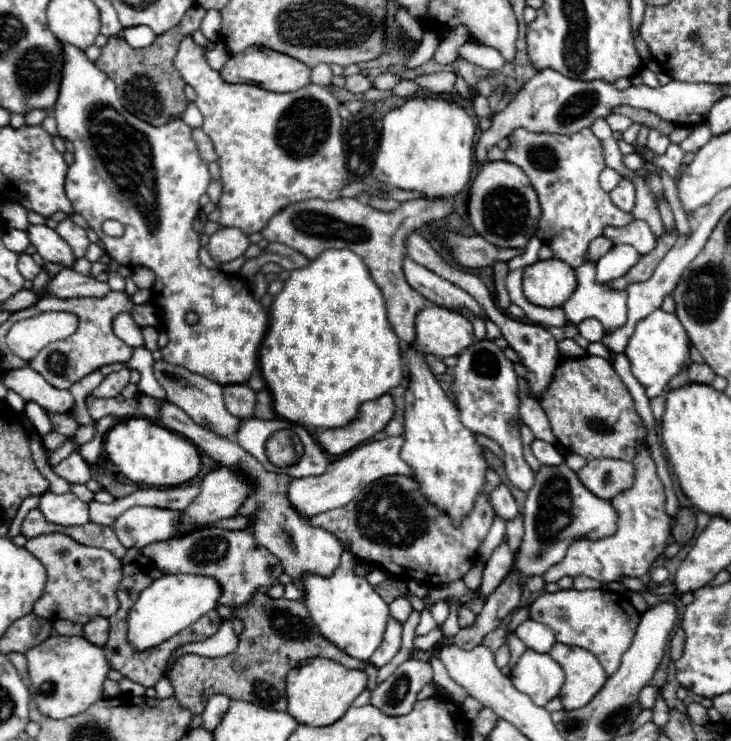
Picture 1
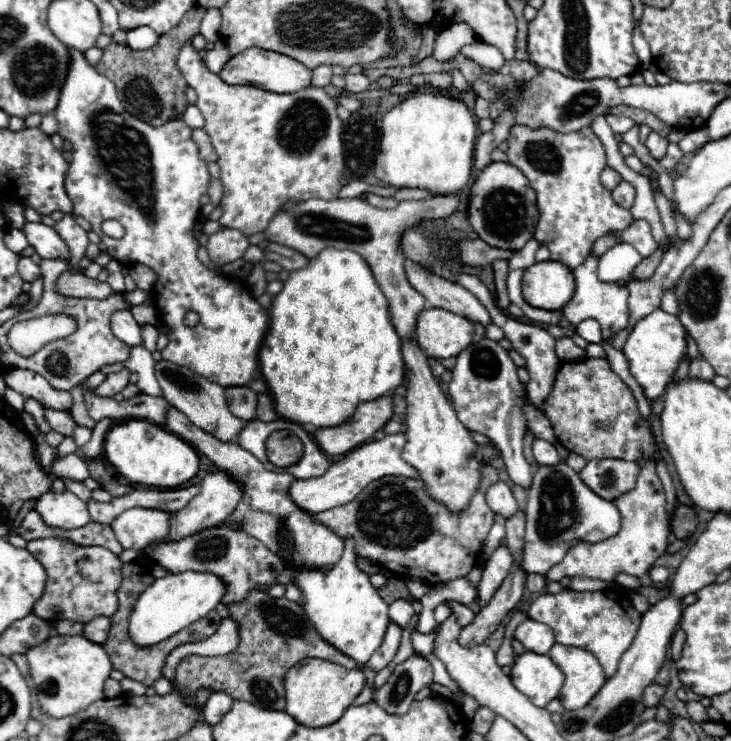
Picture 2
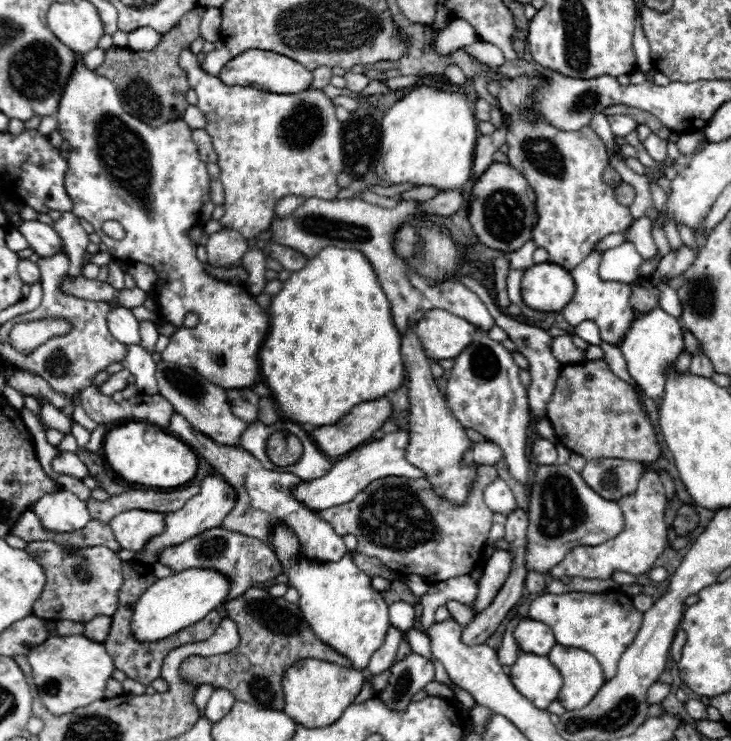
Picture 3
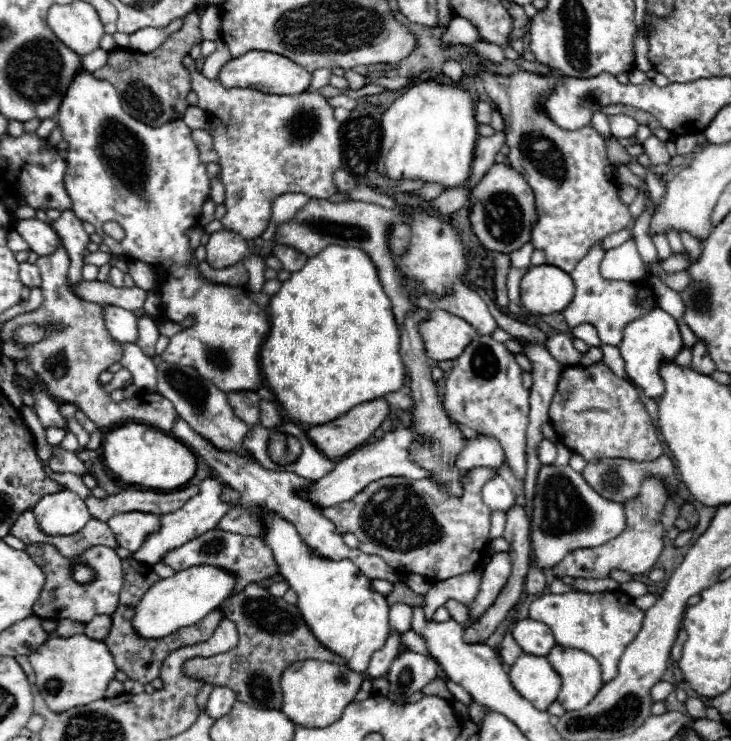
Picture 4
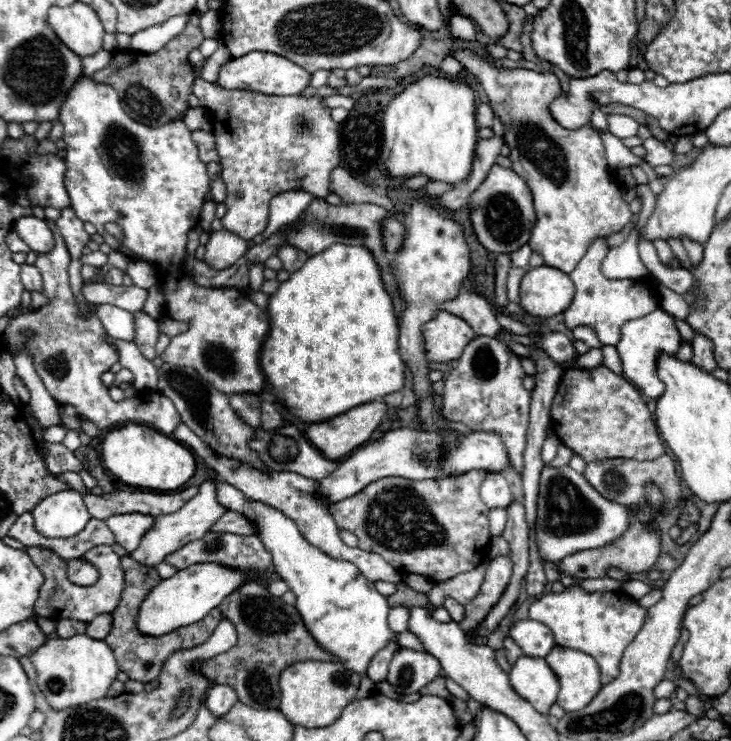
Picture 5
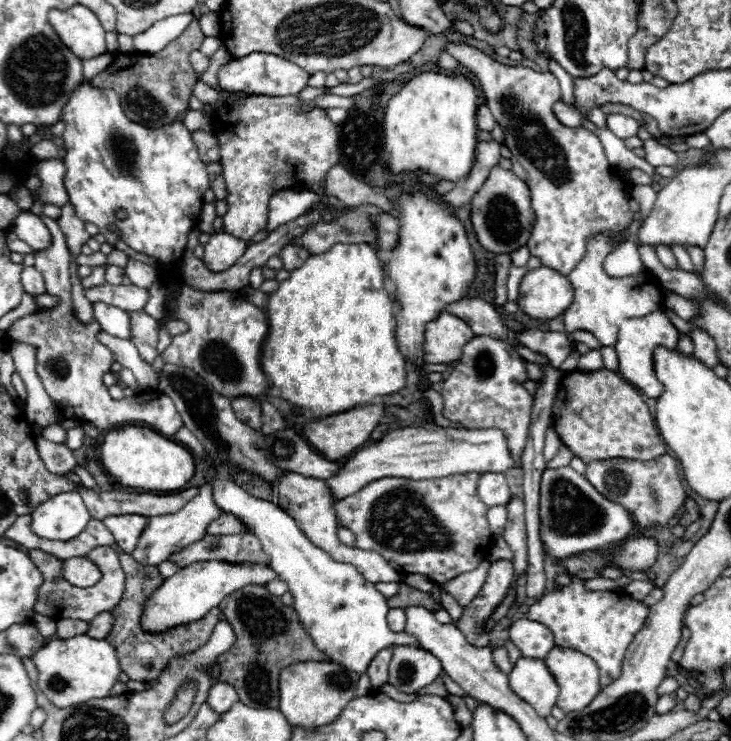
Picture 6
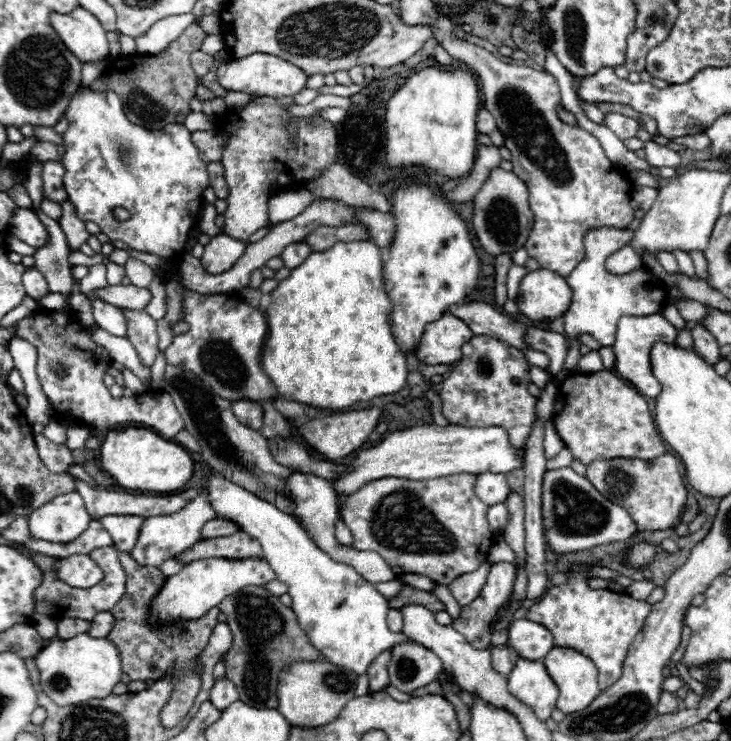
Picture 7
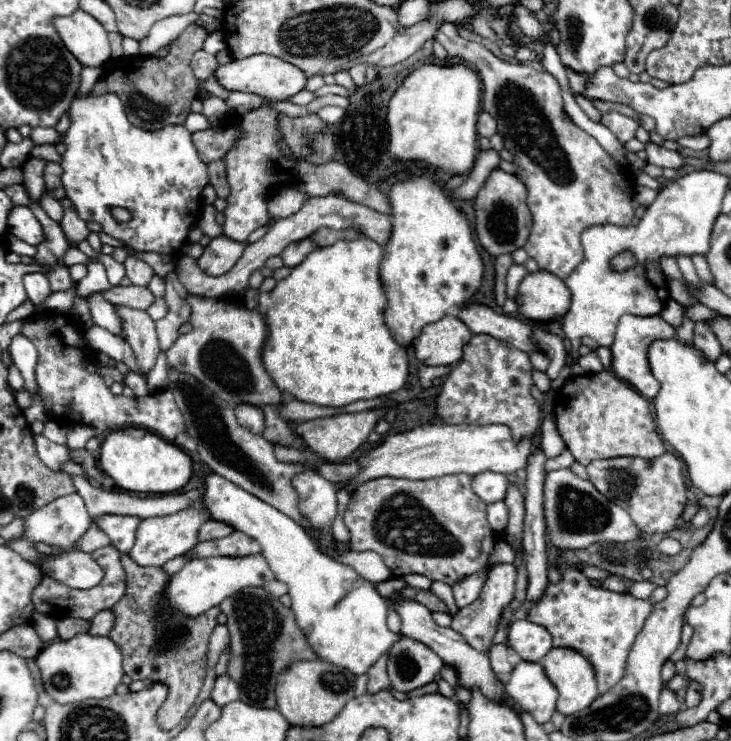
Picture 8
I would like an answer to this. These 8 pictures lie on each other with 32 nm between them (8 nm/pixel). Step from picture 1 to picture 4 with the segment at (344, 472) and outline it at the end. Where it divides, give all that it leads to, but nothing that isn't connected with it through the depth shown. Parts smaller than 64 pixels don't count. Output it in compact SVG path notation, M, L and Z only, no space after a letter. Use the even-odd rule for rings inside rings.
M398 428L394 432L388 432L378 442L372 442L372 444L366 444L366 446L360 446L360 448L352 450L348 458L336 462L334 470L328 476L314 482L314 486L308 492L308 498L314 504L320 504L322 508L328 508L328 506L334 506L334 504L340 504L340 502L346 502L346 500L354 498L360 490L366 488L366 484L370 484L374 480L380 480L380 478L386 478L386 476L404 476L404 478L412 478L412 480L430 478L428 470L420 468L416 462L410 460L412 442L414 442L414 430Z

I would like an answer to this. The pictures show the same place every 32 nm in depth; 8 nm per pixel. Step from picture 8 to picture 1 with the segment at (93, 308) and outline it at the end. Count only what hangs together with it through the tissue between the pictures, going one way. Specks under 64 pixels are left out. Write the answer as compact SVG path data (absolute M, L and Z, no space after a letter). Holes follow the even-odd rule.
M118 314L118 318L114 318L114 334L118 334L118 338L122 338L128 346L134 346L134 348L144 346L142 330L132 320L130 314Z

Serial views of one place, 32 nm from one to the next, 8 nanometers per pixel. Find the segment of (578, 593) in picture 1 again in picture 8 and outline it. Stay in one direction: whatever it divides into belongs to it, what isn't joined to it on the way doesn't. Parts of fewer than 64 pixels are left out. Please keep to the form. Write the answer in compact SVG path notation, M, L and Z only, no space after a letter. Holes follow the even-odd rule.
M562 556L556 558L556 566L562 574L562 580L548 584L542 600L530 608L526 620L546 626L554 638L556 648L572 648L588 658L596 670L598 694L602 696L624 678L630 648L652 612L652 602L649 599L634 598L626 592L592 586L590 580L574 566L568 566Z

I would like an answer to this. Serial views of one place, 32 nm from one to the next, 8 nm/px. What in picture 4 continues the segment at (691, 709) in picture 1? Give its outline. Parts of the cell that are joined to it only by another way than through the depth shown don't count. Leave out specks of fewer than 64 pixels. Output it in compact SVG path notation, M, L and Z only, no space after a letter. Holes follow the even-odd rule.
M688 698L686 700L686 712L692 716L692 718L706 718L706 706L702 700L698 698Z

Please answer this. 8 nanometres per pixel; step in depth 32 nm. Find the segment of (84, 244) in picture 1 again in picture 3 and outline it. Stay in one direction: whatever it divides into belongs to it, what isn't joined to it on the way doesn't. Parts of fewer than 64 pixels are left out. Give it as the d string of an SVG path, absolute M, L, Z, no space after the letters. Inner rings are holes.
M64 212L60 220L54 222L54 230L62 238L62 244L66 248L66 254L70 258L70 270L68 274L72 278L80 276L82 272L82 260L86 256L86 246L88 246L88 234L80 226L80 220L72 212Z

